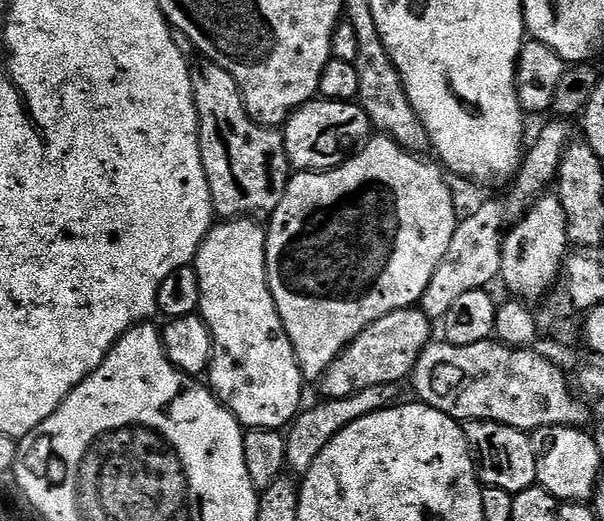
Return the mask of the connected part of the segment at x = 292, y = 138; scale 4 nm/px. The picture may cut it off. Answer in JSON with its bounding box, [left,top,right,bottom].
[282,99,371,171]

